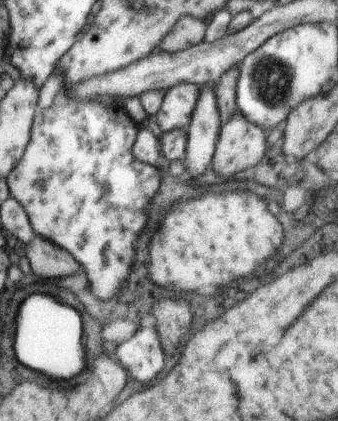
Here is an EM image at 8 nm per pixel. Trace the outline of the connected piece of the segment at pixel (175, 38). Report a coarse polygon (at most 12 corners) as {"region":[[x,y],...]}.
{"region":[[184,15],[164,37],[163,52],[204,41],[207,22]]}

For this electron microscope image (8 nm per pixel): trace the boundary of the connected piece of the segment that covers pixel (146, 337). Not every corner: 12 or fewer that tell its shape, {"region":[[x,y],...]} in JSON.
{"region":[[140,326],[117,346],[132,378],[152,382],[166,364],[157,330]]}

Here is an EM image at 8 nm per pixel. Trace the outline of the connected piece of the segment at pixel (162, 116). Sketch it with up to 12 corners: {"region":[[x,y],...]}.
{"region":[[196,83],[166,90],[158,132],[188,128],[200,96]]}

